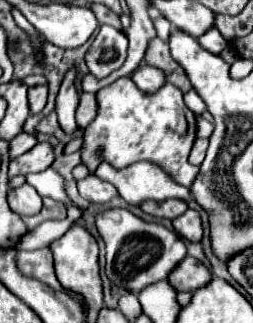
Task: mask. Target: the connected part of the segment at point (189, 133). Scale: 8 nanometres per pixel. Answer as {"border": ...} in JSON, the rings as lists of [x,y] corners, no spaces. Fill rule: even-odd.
{"border":[[[121,77],[105,89],[97,91],[97,117],[83,129],[81,161],[87,165],[89,173],[97,169],[101,159],[97,159],[97,149],[103,149],[103,157],[111,167],[125,169],[139,161],[157,163],[173,181],[183,187],[191,187],[199,167],[187,161],[191,145],[195,141],[195,115],[187,111],[183,103],[181,89],[173,85],[161,87],[153,95],[145,95],[129,79]]]}

